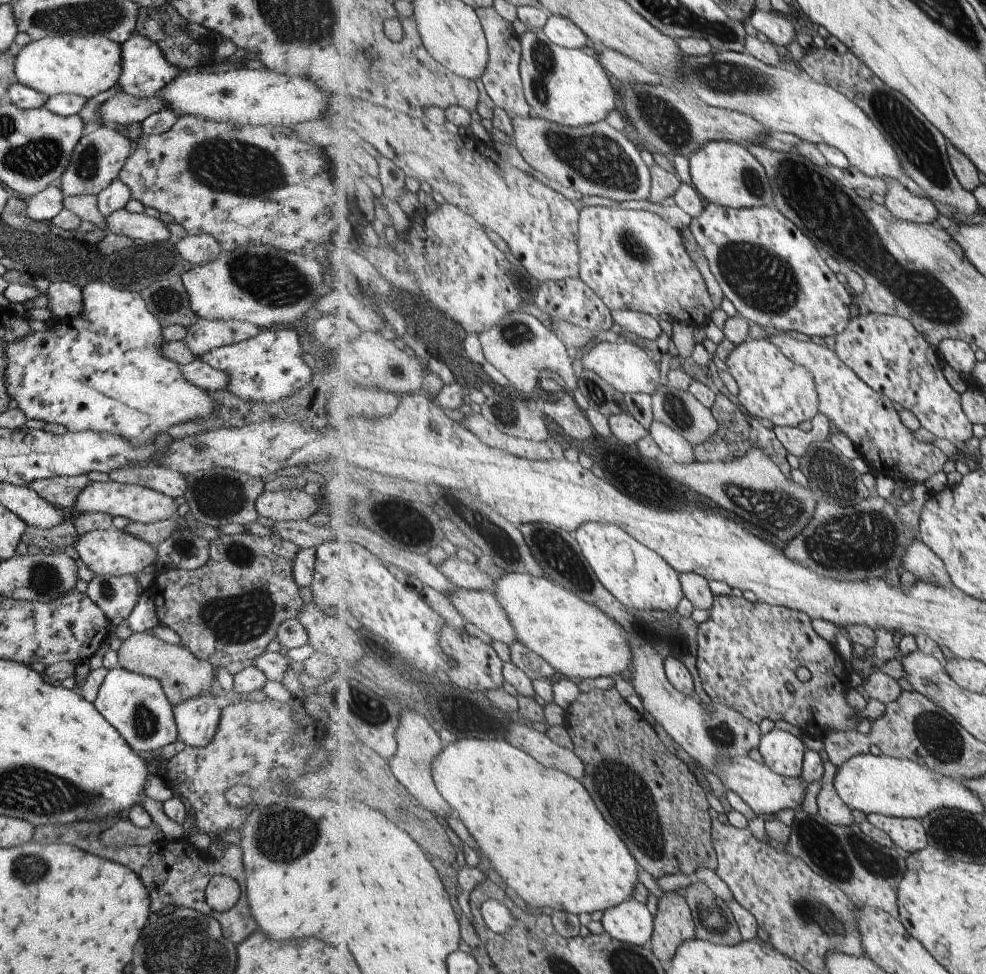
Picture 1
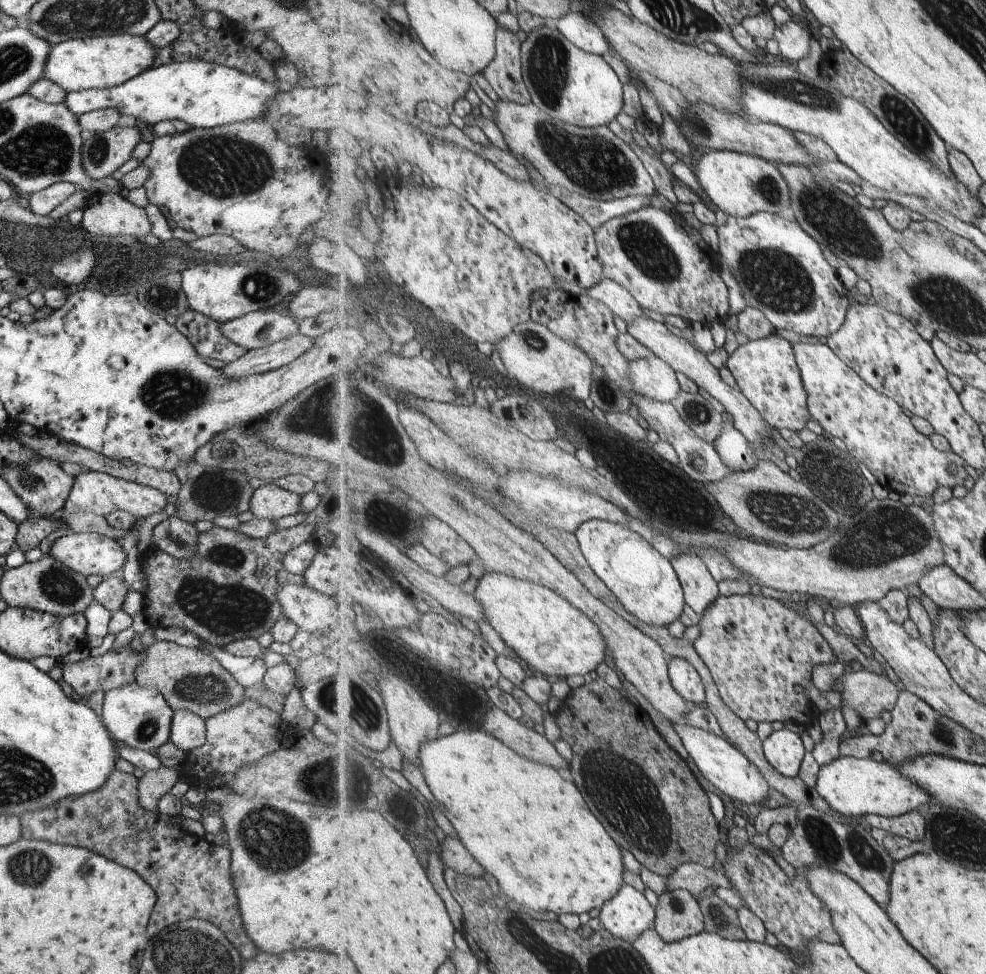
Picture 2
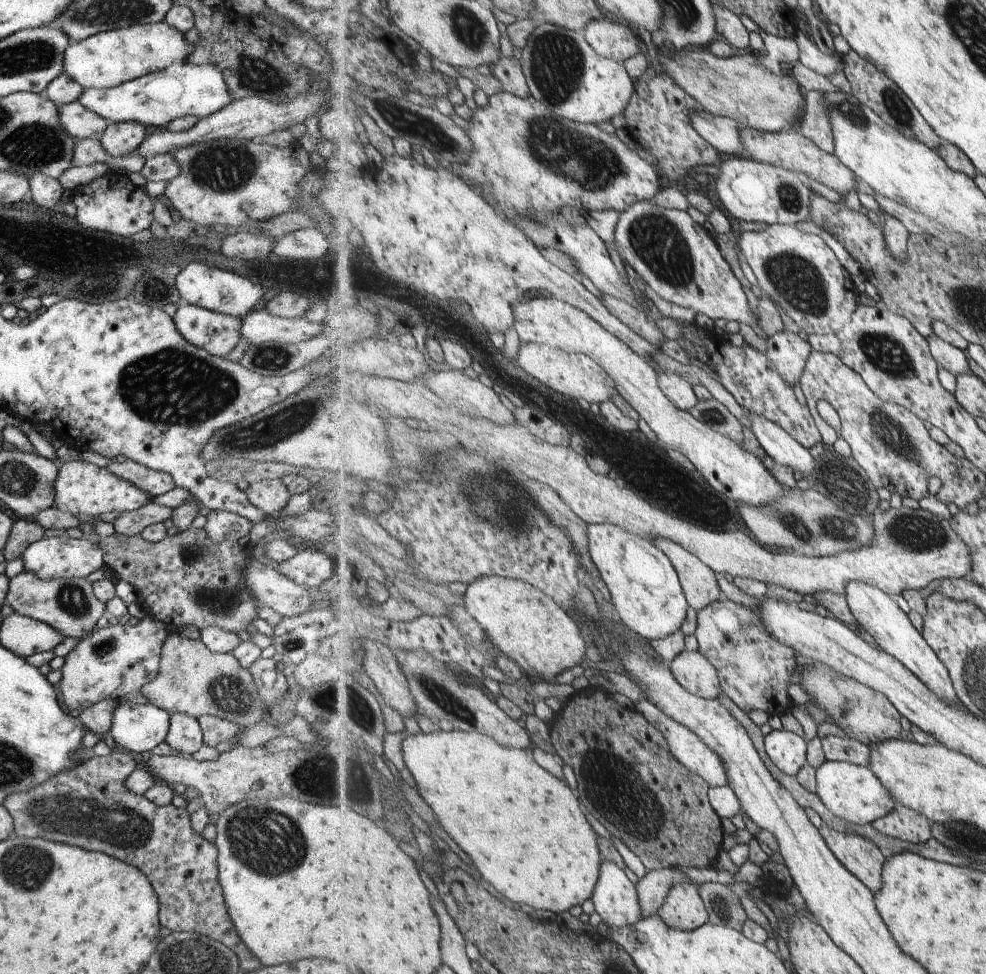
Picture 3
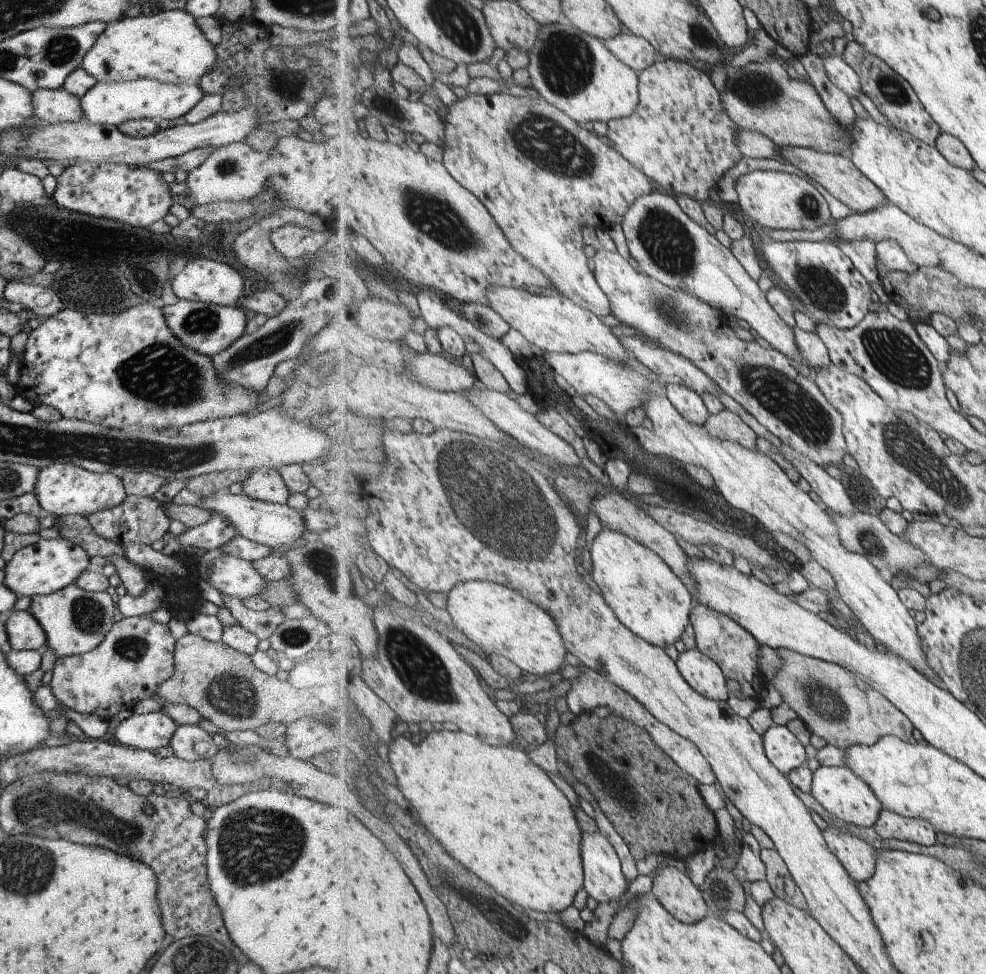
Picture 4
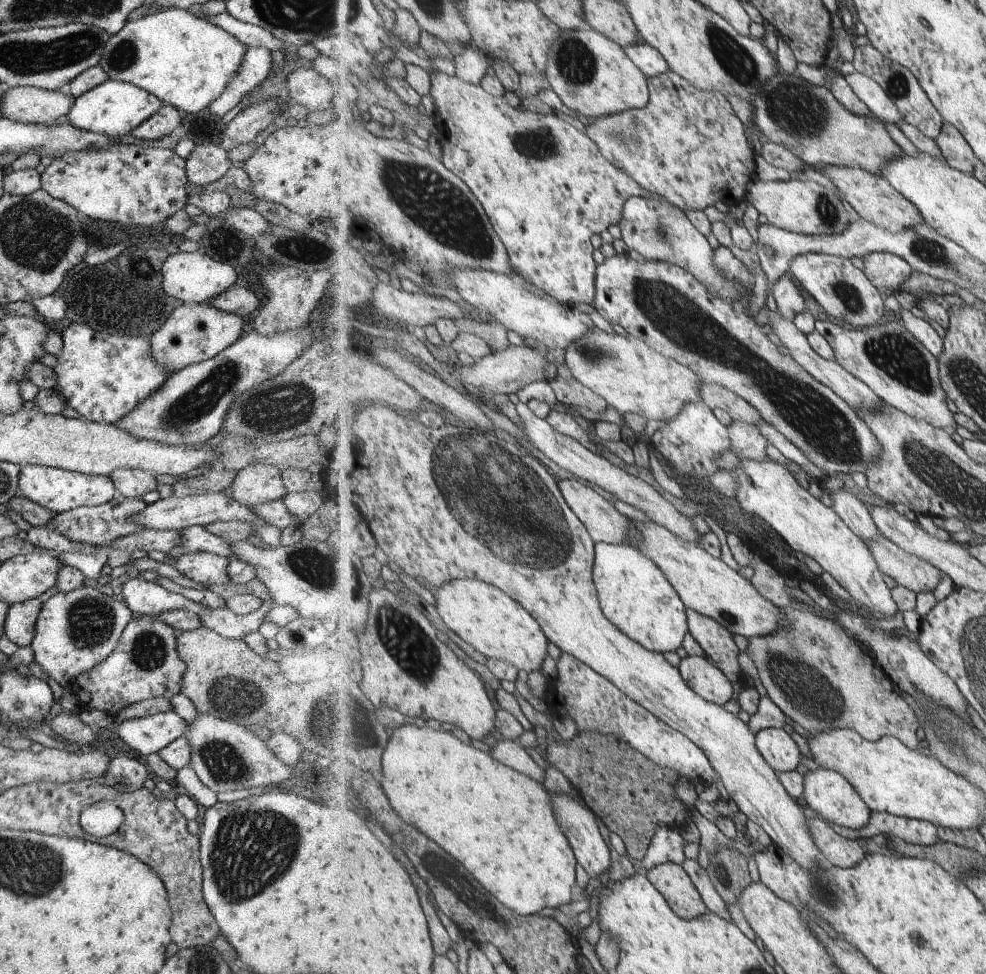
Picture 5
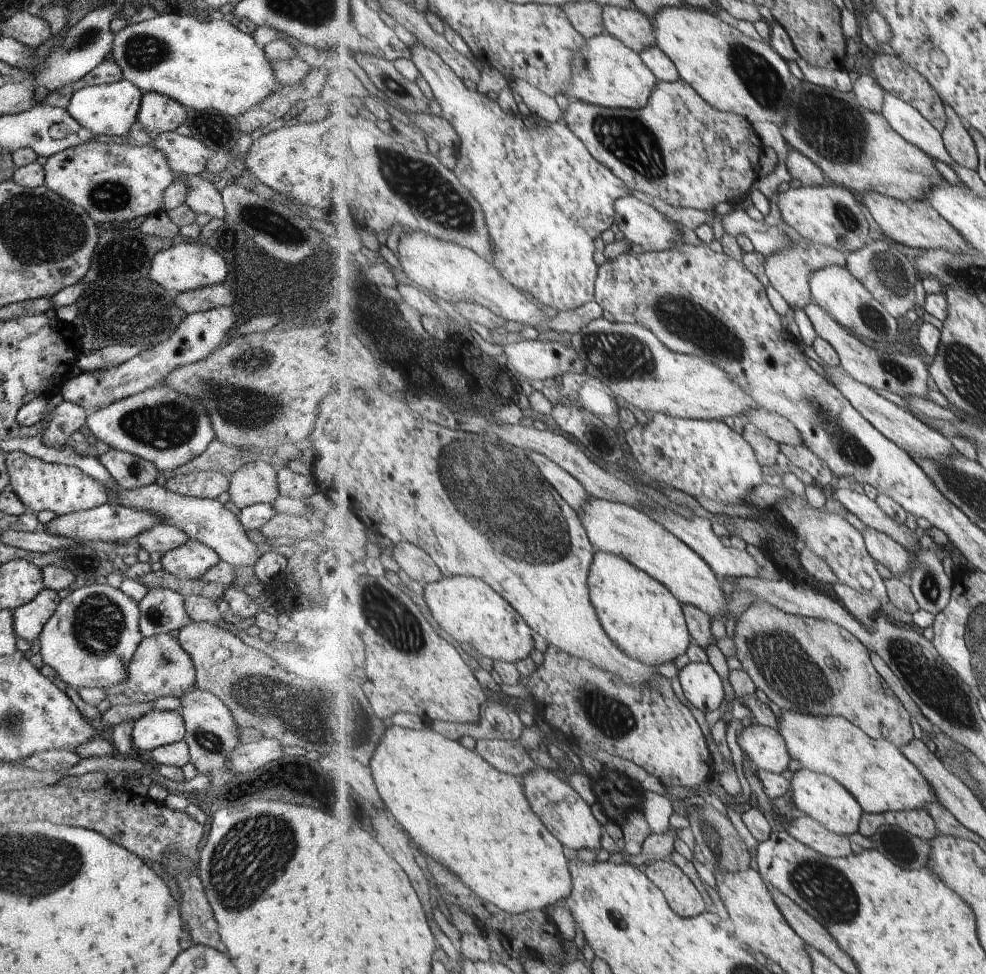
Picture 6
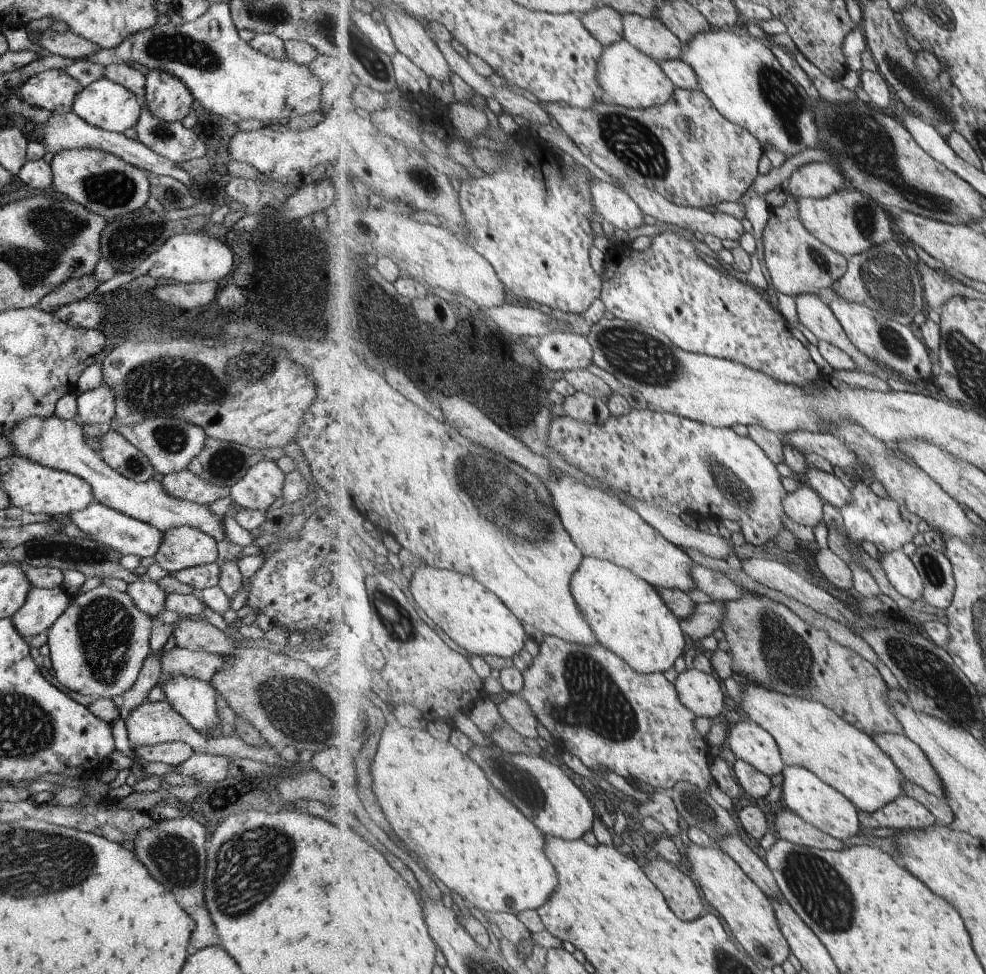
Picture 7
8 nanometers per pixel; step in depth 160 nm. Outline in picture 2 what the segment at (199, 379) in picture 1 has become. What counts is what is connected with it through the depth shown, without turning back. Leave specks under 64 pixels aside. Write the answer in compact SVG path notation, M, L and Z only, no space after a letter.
M297 332L297 334L281 339L276 343L258 349L249 349L237 360L222 367L222 373L228 377L239 378L253 373L266 373L278 369L309 350L314 344L314 340L315 338Z

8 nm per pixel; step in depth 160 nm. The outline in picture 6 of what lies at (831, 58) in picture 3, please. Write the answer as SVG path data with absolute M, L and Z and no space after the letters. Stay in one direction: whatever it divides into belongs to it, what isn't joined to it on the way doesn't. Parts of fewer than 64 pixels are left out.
M885 92L882 113L903 138L946 165L958 164L947 150L942 131L937 130L919 110L901 98Z

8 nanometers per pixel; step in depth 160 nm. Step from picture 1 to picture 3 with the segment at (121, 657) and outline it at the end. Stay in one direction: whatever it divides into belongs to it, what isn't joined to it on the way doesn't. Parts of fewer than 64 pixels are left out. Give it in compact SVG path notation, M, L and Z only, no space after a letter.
M178 634L164 640L156 677L146 682L138 693L169 715L183 713L193 718L213 715L240 727L253 726L263 716L263 701L252 676L231 652L210 651L199 639L182 638Z

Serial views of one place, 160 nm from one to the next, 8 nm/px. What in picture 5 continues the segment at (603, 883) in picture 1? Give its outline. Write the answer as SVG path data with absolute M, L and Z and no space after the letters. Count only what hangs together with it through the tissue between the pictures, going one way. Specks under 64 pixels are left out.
M410 721L393 730L390 738L381 742L379 746L382 748L383 754L381 755L382 769L378 776L390 804L400 814L400 817L418 828L425 836L434 840L450 855L453 855L484 886L485 890L494 894L505 906L522 915L536 915L543 908L562 908L573 900L573 888L577 884L575 866L577 866L578 860L568 841L568 836L565 836L562 826L557 822L552 805L552 796L541 783L499 762L488 752L483 752L475 746L461 742L450 731L433 730L426 726L419 727L411 724Z

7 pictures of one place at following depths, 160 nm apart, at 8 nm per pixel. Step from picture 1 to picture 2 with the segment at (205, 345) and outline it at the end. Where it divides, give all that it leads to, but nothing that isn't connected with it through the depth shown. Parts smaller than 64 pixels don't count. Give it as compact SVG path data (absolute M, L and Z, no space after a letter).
M277 309L254 310L220 324L220 331L227 340L240 347L258 349L298 332L303 323Z

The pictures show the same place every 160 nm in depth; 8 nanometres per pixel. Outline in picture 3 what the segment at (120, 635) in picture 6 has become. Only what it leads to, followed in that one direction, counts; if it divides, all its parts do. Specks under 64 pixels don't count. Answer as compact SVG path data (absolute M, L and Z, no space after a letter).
M21 571L8 579L5 595L8 604L15 613L25 615L54 628L63 638L81 640L94 630L96 622L104 613L104 602L98 601L92 591L92 584L82 578L52 579L39 581L34 574Z

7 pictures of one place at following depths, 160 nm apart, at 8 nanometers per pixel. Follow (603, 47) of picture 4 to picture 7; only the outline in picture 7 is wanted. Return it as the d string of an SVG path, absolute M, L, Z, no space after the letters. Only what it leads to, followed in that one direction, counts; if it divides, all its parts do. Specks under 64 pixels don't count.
M627 40L606 47L598 63L603 100L632 109L664 105L676 92L673 79L664 71L657 60L639 50Z

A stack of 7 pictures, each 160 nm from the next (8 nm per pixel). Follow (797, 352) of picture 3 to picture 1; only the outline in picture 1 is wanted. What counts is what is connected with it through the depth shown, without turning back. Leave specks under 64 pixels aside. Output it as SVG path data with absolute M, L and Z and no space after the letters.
M749 339L738 345L725 363L739 386L737 401L757 420L777 426L799 426L805 420L813 420L819 410L819 393L808 368L791 360L771 339Z

